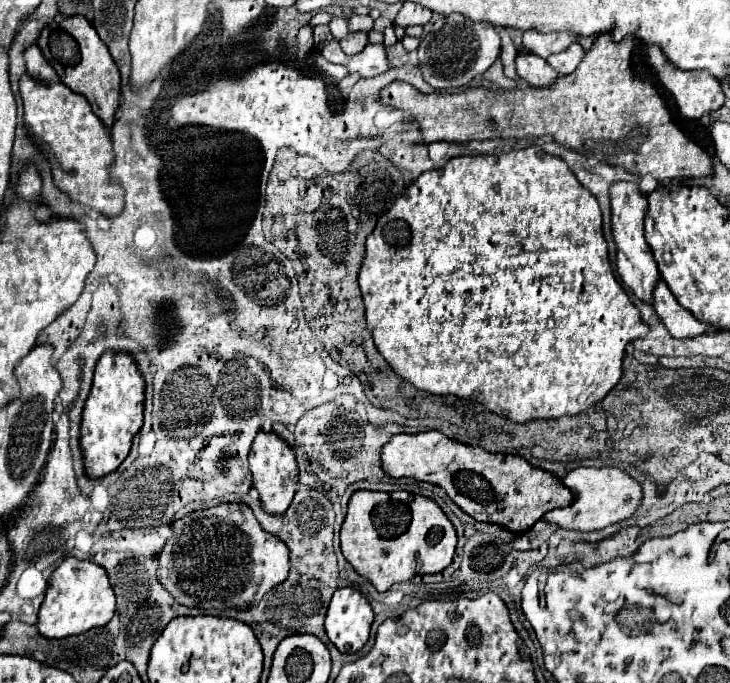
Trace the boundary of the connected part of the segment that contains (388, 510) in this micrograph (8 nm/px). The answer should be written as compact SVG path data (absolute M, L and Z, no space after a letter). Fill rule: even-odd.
M358 490L348 502L340 544L352 568L370 580L378 592L386 592L392 584L408 582L416 574L438 574L448 568L456 550L456 530L430 498L410 492Z

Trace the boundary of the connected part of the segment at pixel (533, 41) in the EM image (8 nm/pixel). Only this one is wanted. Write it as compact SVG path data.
M526 30L524 32L524 48L540 58L548 58L550 54L562 52L568 48L576 36L570 36L570 32L540 32L540 30Z

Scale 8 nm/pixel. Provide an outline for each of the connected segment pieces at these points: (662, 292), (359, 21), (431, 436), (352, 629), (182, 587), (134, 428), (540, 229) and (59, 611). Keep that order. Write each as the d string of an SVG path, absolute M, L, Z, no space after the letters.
M662 278L656 282L652 298L654 298L656 314L666 324L668 332L672 332L672 336L686 338L686 336L696 336L702 332L712 332L710 326L698 322L692 316L692 312L688 312L686 308L678 304L678 300L674 300L674 294L670 292L670 288L666 288L666 282Z
M352 16L348 18L348 28L350 32L370 32L372 30L372 24L374 20L370 16Z
M420 432L420 434L396 434L392 436L380 452L380 460L382 460L382 470L392 476L392 478L400 478L400 476L410 476L414 480L420 482L430 482L436 484L440 488L446 490L446 494L466 512L470 514L474 520L478 522L494 522L500 524L512 532L526 532L528 528L534 526L534 522L538 522L548 510L554 508L564 508L566 504L572 502L572 492L562 486L562 480L552 478L550 472L544 472L540 468L530 466L528 462L524 462L520 456L498 456L498 454L490 454L486 450L474 448L474 446L466 446L462 442L456 442L448 436L444 436L442 432Z
M338 588L326 614L326 634L340 652L358 652L370 634L374 612L356 588Z
M220 504L208 510L192 512L176 520L172 524L172 532L172 538L164 544L158 556L158 580L178 600L178 604L204 610L250 608L254 602L260 602L268 590L282 584L290 574L290 552L286 544L278 536L262 530L246 504Z
M104 352L96 364L92 390L80 422L80 450L88 478L104 478L124 462L134 436L142 428L142 404L144 380L134 360L124 352Z
M538 146L518 152L502 152L496 156L456 156L450 158L442 168L424 172L398 196L394 206L378 220L374 232L368 236L366 258L362 262L358 280L366 306L366 322L374 344L394 372L412 382L418 390L470 398L512 422L576 416L588 406L600 402L622 378L622 358L626 346L650 332L650 326L644 324L638 308L630 302L624 288L620 288L620 282L616 282L606 254L602 212L596 198L576 180L576 176L560 158L542 152Z
M66 558L50 576L44 602L38 612L38 630L48 638L66 638L106 626L116 610L116 596L110 586L108 574L102 566L90 560Z

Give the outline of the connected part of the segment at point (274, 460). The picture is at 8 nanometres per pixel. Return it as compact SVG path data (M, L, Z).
M260 430L252 442L248 462L250 462L252 476L254 476L254 488L260 494L262 508L268 514L286 512L286 508L290 506L290 502L296 494L296 488L298 488L298 464L296 464L294 450L288 446L288 442L282 440L274 432L262 432Z

